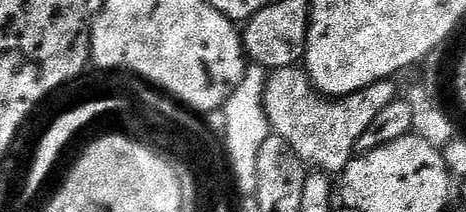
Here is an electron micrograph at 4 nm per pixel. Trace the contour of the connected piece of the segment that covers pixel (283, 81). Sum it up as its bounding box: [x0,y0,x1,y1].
[264,67,398,176]

